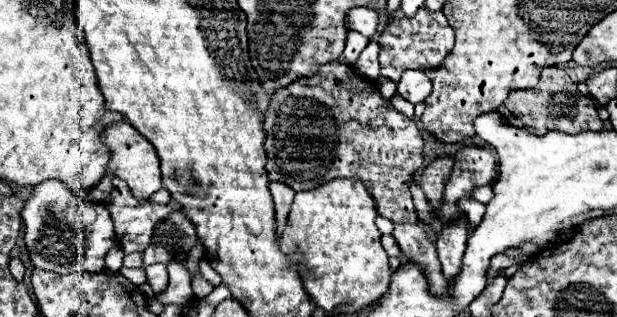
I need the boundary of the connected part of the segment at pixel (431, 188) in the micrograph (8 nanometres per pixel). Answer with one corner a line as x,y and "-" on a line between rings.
441,156
435,158
427,168
423,168
421,174
421,188
429,200
429,204
435,208
437,204
441,204
441,194
443,194
443,186
451,176
451,168
455,164
453,156

